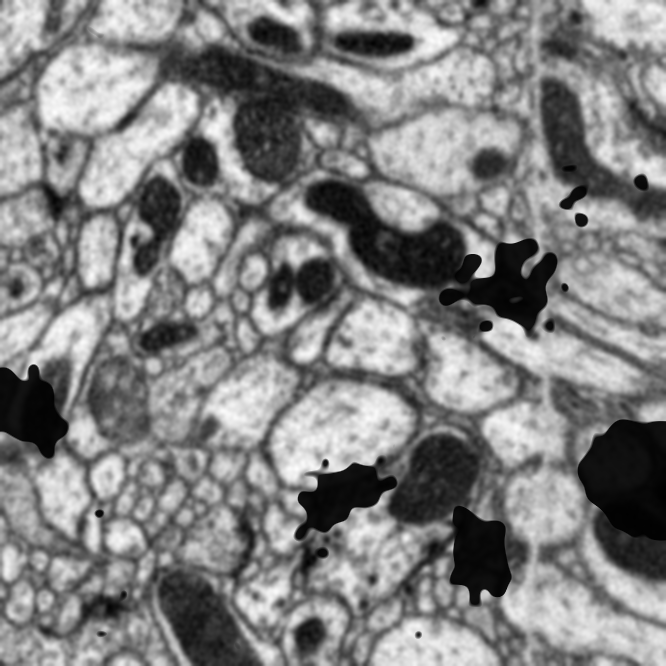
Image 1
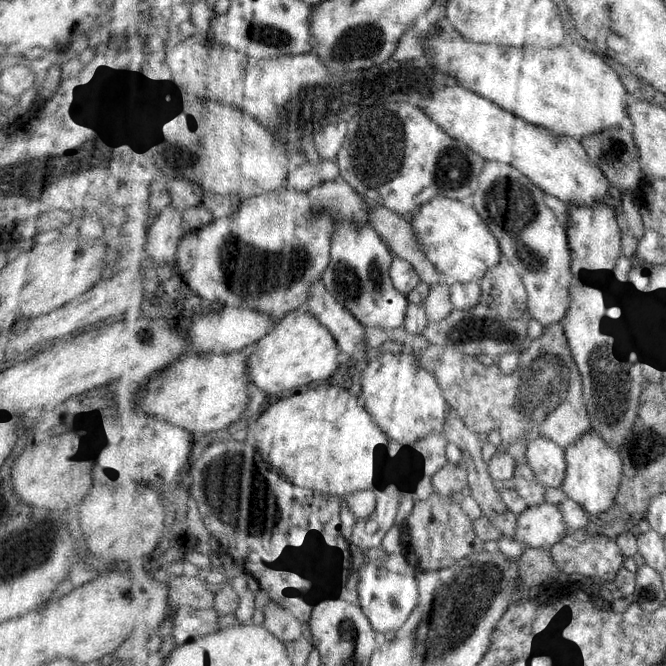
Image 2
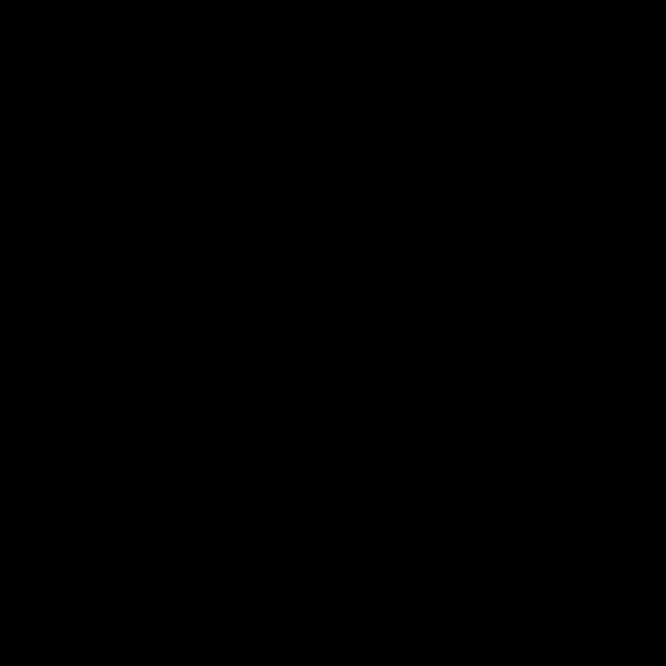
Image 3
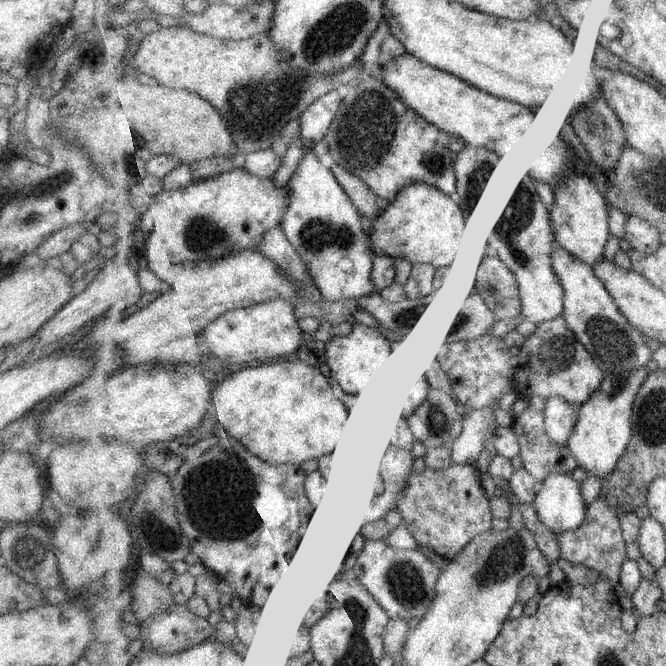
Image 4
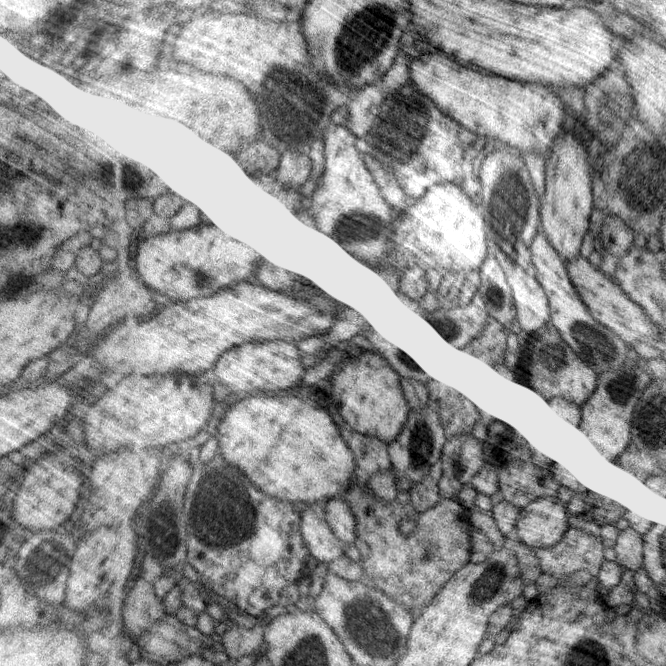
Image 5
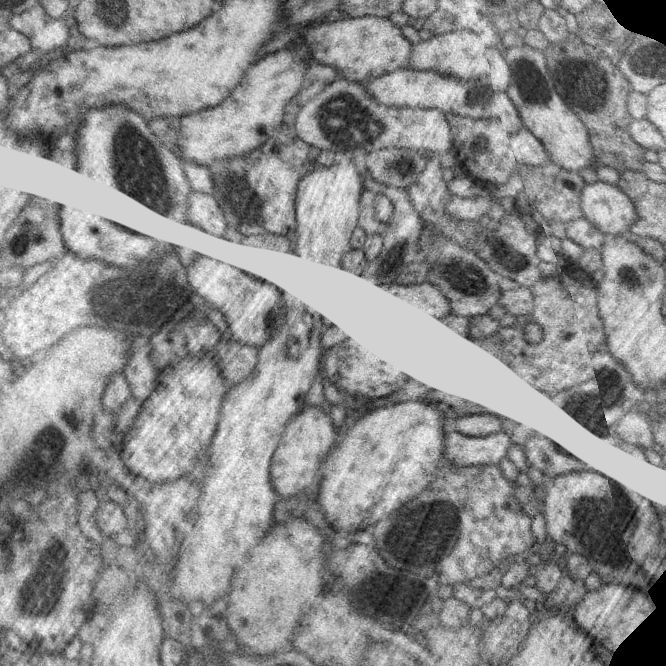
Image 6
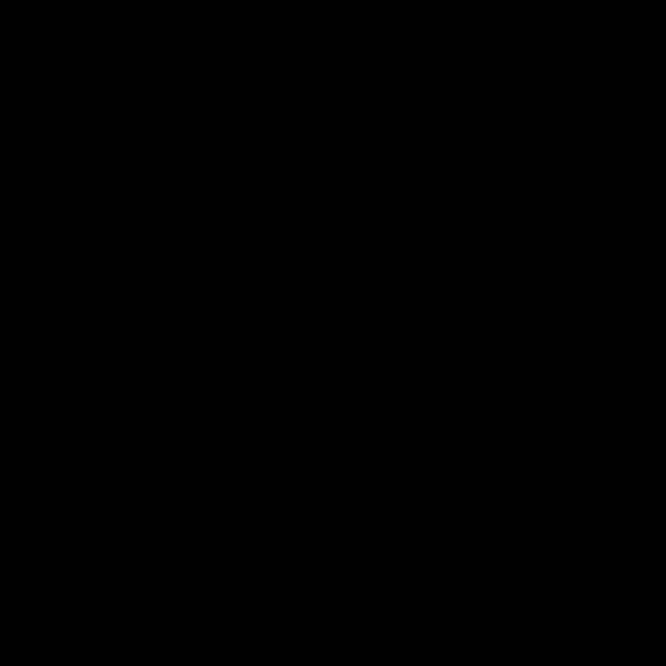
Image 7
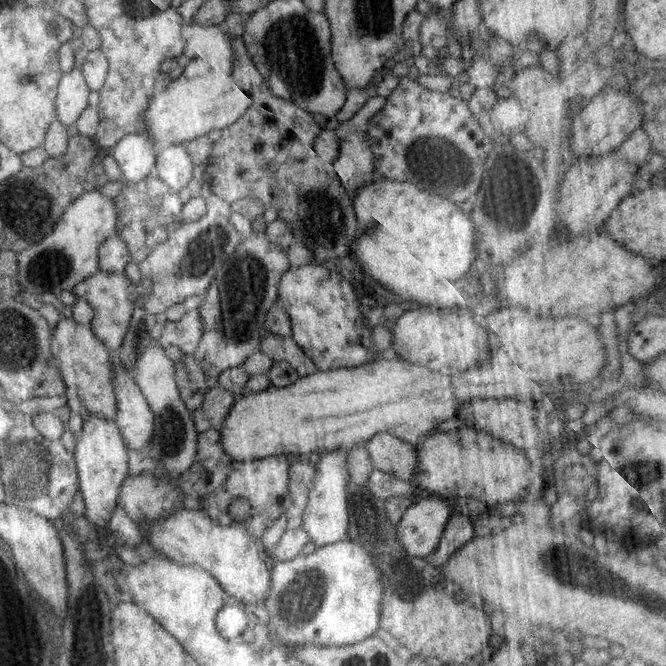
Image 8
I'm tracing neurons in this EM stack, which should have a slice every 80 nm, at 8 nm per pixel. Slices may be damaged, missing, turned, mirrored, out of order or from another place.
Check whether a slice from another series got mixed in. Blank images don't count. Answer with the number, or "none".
none

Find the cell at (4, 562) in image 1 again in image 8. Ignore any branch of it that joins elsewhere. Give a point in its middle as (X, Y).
(71, 94)

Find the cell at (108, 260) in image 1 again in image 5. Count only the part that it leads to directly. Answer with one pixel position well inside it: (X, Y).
(567, 209)

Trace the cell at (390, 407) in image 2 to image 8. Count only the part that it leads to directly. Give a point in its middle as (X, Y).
(326, 321)

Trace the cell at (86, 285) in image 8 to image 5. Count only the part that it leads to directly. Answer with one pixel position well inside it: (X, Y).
(554, 368)

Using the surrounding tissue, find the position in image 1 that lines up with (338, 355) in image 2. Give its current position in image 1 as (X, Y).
(332, 345)

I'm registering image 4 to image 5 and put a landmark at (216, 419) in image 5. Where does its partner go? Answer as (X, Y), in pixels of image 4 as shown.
(205, 419)

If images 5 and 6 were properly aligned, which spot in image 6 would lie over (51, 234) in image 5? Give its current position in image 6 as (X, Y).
(67, 534)

